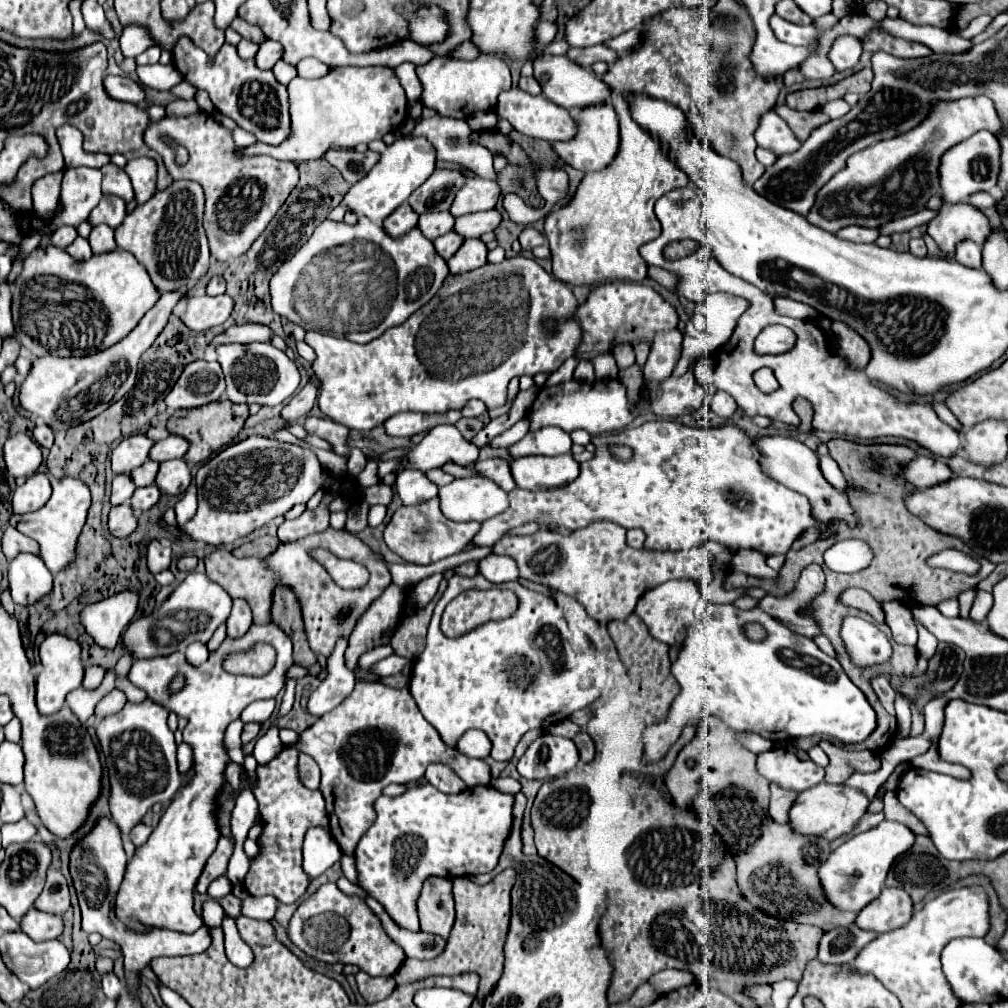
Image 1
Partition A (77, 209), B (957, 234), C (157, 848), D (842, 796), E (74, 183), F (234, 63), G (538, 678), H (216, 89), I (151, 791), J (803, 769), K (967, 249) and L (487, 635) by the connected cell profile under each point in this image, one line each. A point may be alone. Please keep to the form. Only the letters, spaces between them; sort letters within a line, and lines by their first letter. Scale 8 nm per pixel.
A E
B
C
D
F H
G L
I
J
K

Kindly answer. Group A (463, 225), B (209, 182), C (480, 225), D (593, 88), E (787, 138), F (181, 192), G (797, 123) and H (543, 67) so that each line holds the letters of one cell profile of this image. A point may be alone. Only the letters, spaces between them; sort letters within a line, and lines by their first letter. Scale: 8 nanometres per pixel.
A C
B
D H
E
F
G

